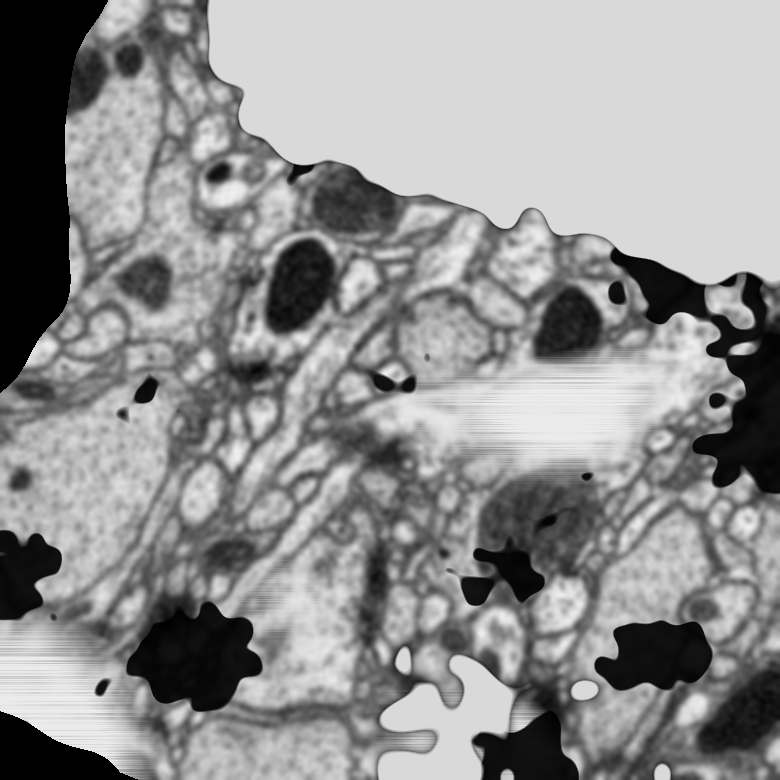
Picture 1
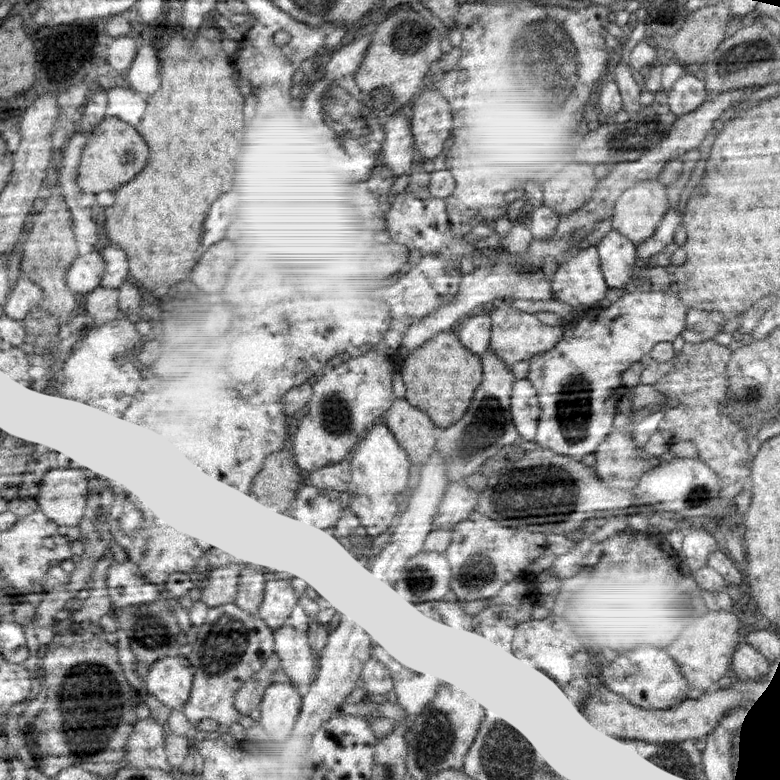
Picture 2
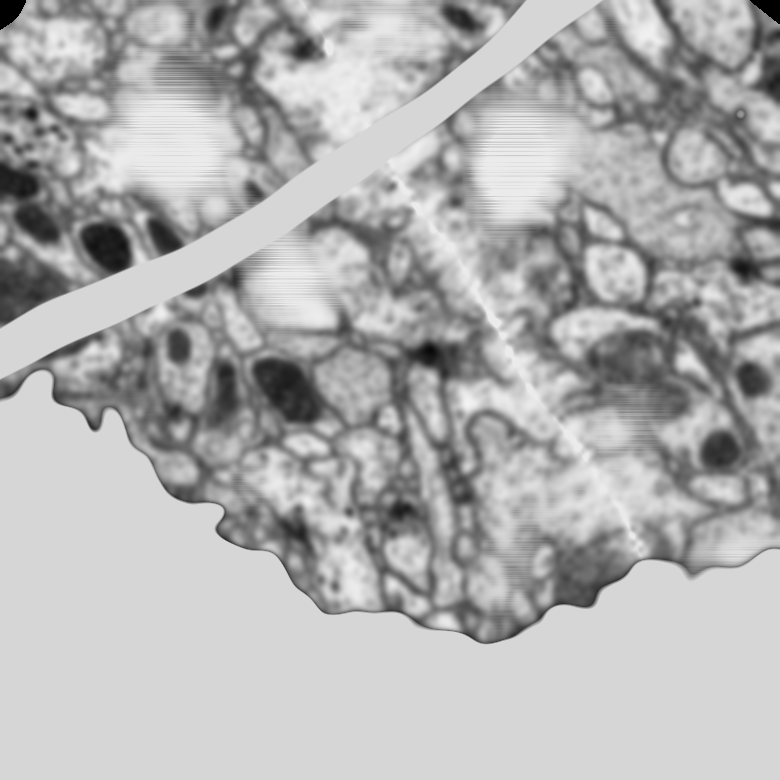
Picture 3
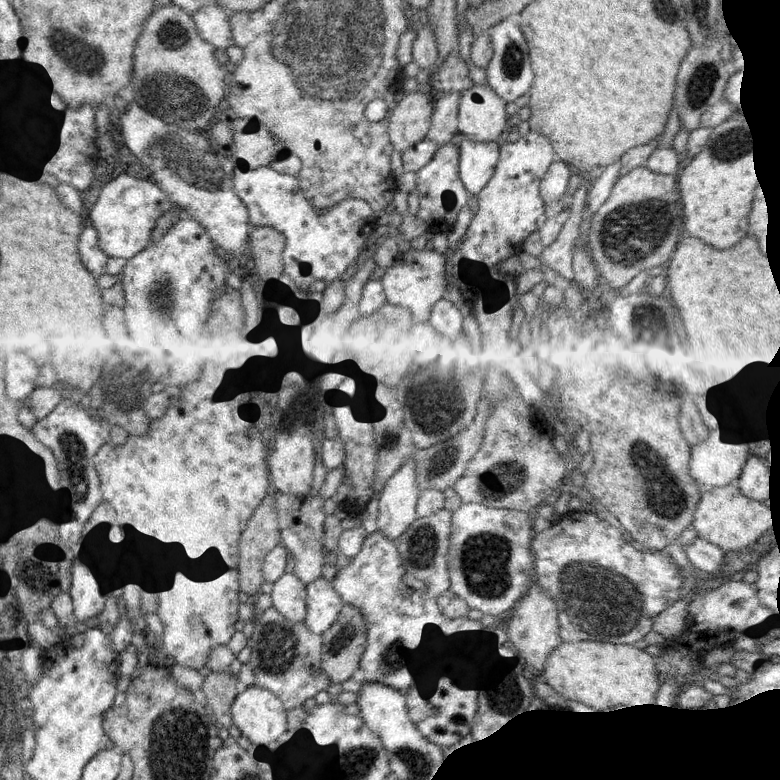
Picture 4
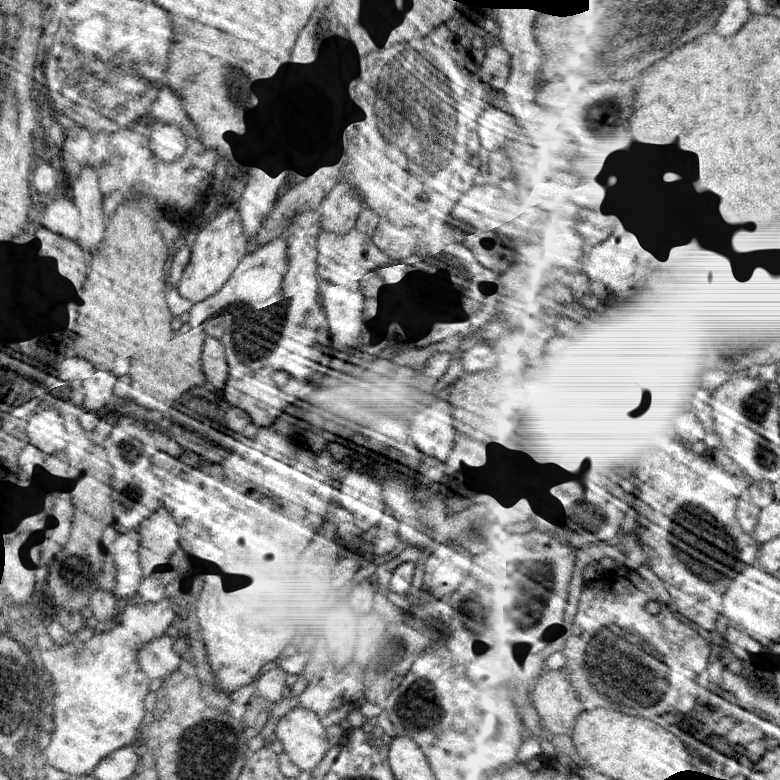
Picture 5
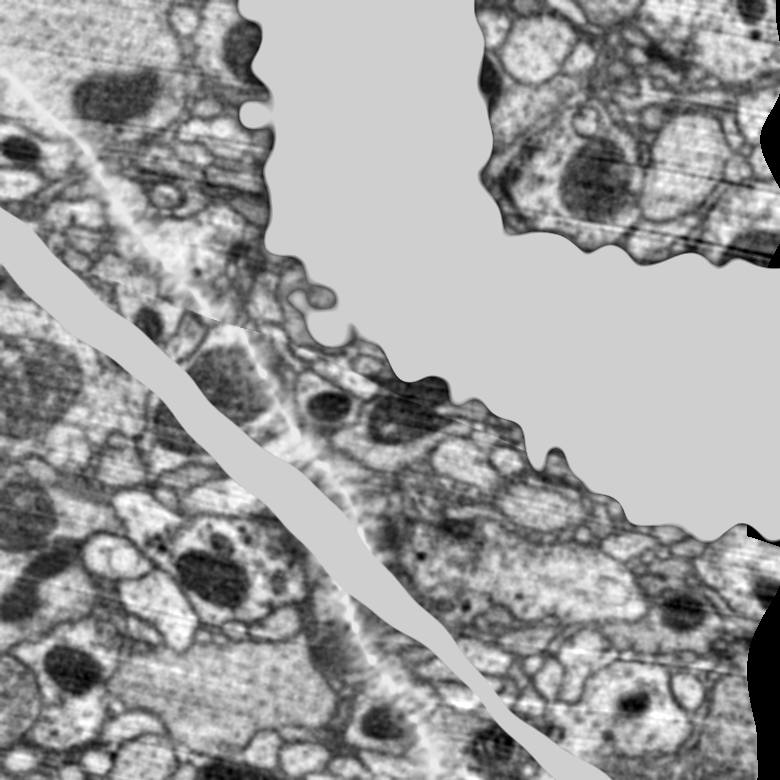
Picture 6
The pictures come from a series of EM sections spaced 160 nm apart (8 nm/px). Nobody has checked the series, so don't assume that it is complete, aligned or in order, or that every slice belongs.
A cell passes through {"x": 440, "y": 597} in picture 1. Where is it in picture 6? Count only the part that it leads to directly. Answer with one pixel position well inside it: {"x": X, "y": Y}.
{"x": 232, "y": 386}

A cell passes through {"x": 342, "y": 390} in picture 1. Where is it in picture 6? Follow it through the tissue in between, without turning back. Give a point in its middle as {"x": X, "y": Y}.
{"x": 262, "y": 305}

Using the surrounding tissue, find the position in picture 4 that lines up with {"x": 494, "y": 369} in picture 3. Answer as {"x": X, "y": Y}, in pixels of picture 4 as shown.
{"x": 282, "y": 252}

